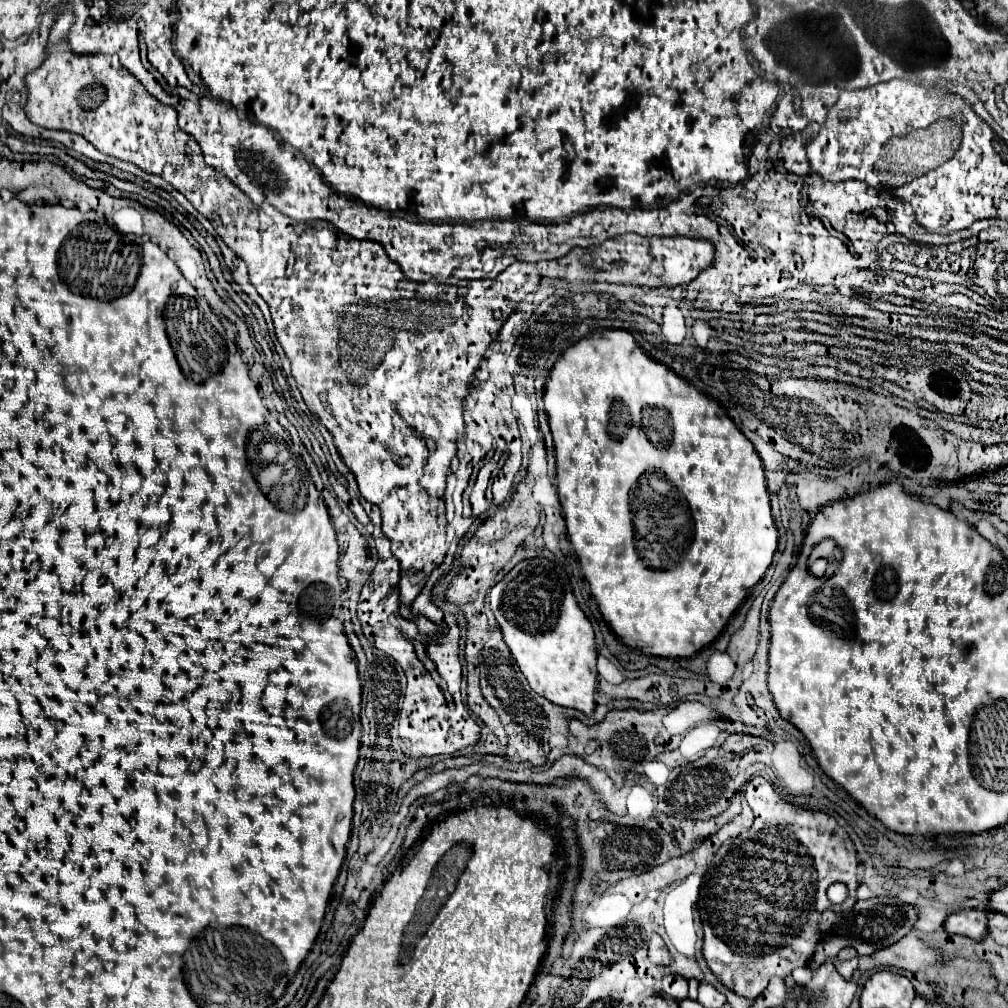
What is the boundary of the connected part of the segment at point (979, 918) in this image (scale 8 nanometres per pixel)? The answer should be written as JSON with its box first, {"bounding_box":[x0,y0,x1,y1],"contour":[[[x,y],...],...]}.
{"bounding_box":[944,910,986,940],"contour":[[[960,910],[946,918],[944,922],[946,932],[962,934],[974,940],[982,940],[986,934],[986,912],[982,910]]]}

